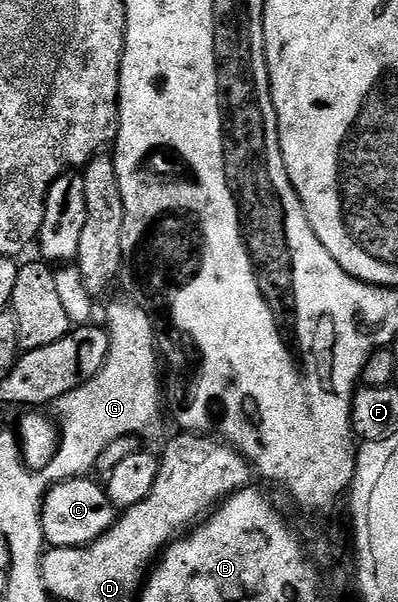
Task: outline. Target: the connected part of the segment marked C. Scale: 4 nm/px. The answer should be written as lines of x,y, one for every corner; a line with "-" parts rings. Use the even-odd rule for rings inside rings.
74,478
54,484
45,493
45,500
41,504
41,529
49,548
82,548
84,544
90,544
91,541
99,539
103,533
108,532
118,515
118,509
114,508
100,483
96,484
93,478

